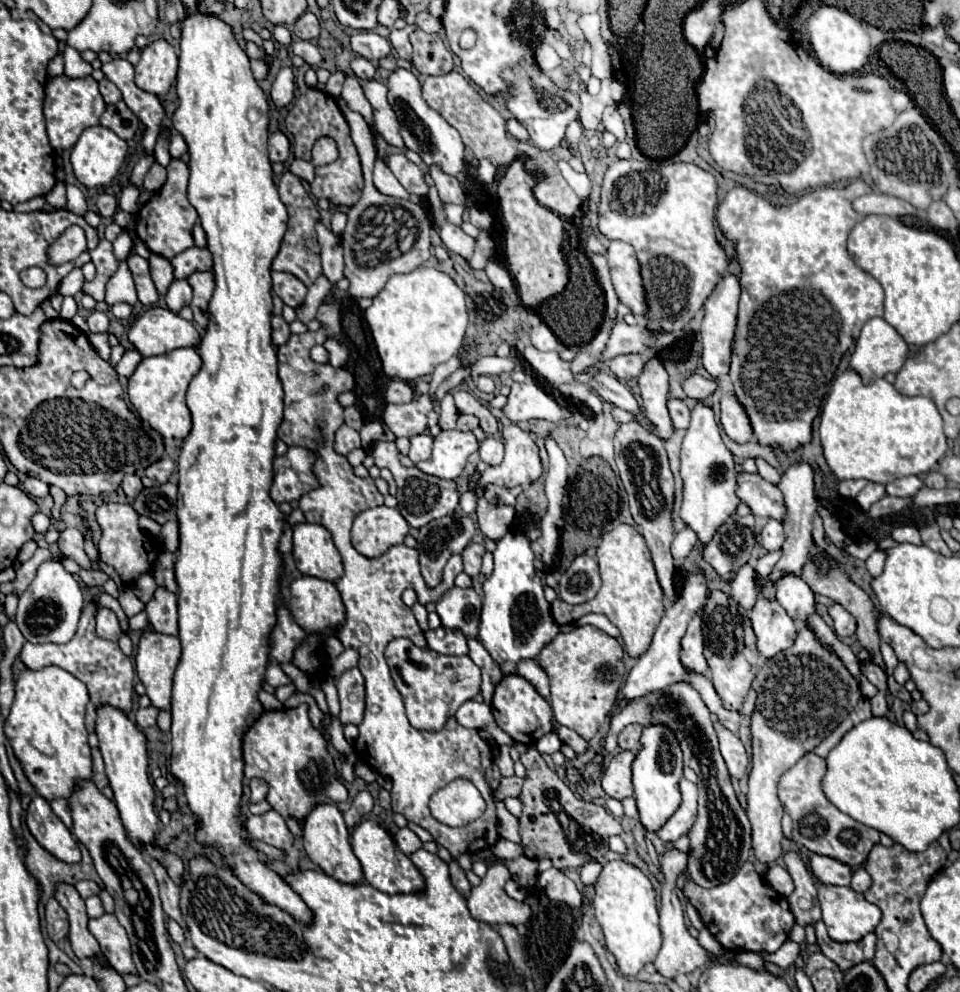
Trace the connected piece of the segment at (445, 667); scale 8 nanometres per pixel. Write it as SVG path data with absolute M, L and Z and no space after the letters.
M393 639L385 649L385 659L393 681L405 699L407 717L417 729L441 729L445 719L455 715L461 703L477 697L481 691L481 671L467 655L449 657L435 653L433 649L421 649L409 639Z

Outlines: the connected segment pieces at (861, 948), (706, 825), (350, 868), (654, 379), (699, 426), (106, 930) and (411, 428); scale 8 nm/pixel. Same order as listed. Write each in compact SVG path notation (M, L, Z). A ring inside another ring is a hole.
M817 921L813 927L817 933L817 945L819 945L821 953L825 953L831 961L835 961L845 971L865 959L873 959L873 955L875 955L875 949L877 949L877 935L875 933L865 935L857 943L837 943L827 935L823 921Z
M679 681L679 683L669 685L667 689L653 691L647 697L629 703L625 709L617 713L613 711L611 727L609 727L607 743L605 743L607 753L615 751L615 743L617 743L621 729L625 729L631 723L639 723L639 725L665 723L667 727L671 727L681 743L685 765L691 767L699 777L697 781L699 815L697 815L695 825L689 831L693 853L689 853L689 863L687 863L685 873L701 887L715 887L715 885L729 881L737 873L737 869L749 859L749 853L753 847L751 823L749 823L745 809L739 805L733 785L729 781L727 765L719 753L717 733L713 729L709 709L703 703L701 695L689 683Z
M323 803L323 805L315 805L309 811L309 815L303 819L303 845L305 845L305 853L309 855L309 859L317 863L333 879L341 883L361 883L363 881L361 863L357 861L349 845L349 831L345 827L343 813L335 805Z
M649 359L639 375L643 411L653 427L653 433L661 439L673 435L673 423L667 411L667 371L659 359Z
M697 405L691 411L691 425L681 447L681 477L683 477L683 505L681 519L699 535L699 543L711 541L719 525L723 525L739 505L735 495L735 461L729 449L721 441L719 427L713 419L713 411L707 405Z
M105 913L97 919L89 919L89 931L101 945L107 961L113 965L113 969L117 969L117 973L135 973L127 931L119 925L115 915Z
M421 395L407 405L387 405L383 421L395 437L415 437L425 431L425 415L431 409L433 405L429 395Z

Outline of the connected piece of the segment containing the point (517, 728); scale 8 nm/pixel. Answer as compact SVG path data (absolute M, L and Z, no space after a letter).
M505 675L501 679L501 683L495 689L493 701L491 701L491 711L493 711L497 725L513 741L519 741L525 745L537 743L537 739L541 739L545 733L549 733L555 727L551 705L533 689L533 685L527 679L523 679L519 675Z

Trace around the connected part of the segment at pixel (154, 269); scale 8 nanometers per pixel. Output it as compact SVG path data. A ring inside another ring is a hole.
M151 255L149 257L149 267L151 267L151 277L153 277L153 283L155 283L155 287L157 287L157 291L161 293L161 295L165 295L167 293L167 289L169 289L169 285L173 283L173 267L171 267L171 263L169 263L169 259L165 259L165 257L161 257L161 255Z

